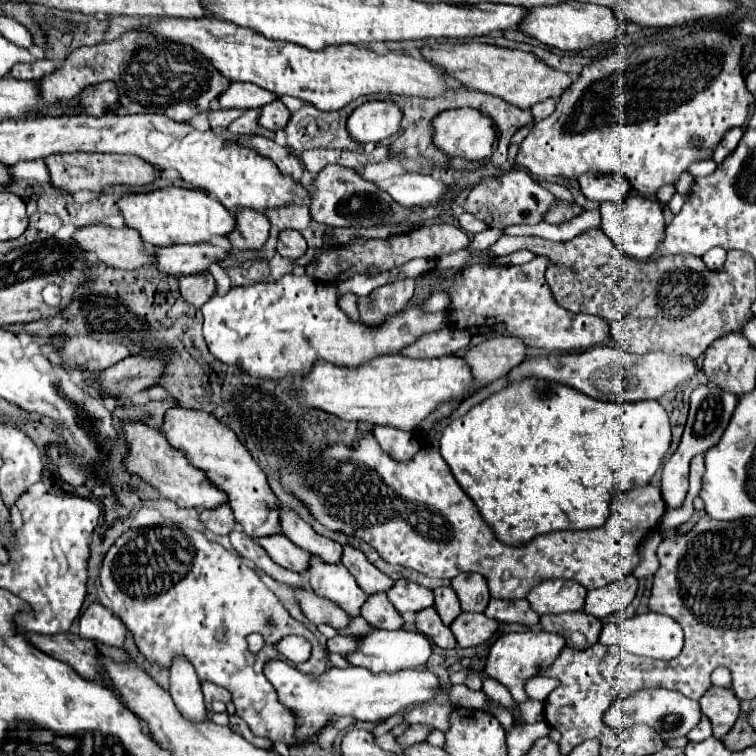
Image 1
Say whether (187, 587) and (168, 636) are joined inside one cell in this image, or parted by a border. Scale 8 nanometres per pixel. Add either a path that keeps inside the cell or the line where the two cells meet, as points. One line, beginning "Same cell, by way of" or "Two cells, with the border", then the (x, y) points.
Same cell, by way of (180, 612)

